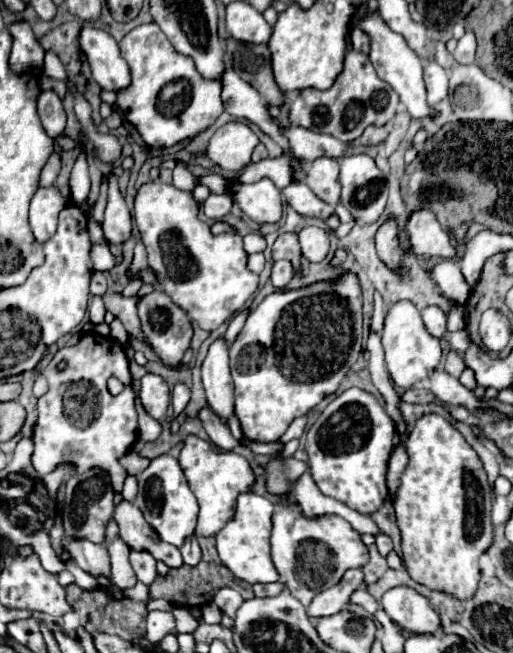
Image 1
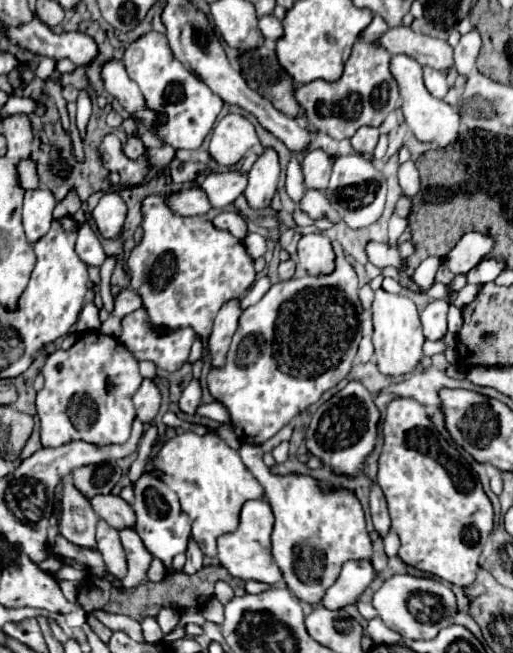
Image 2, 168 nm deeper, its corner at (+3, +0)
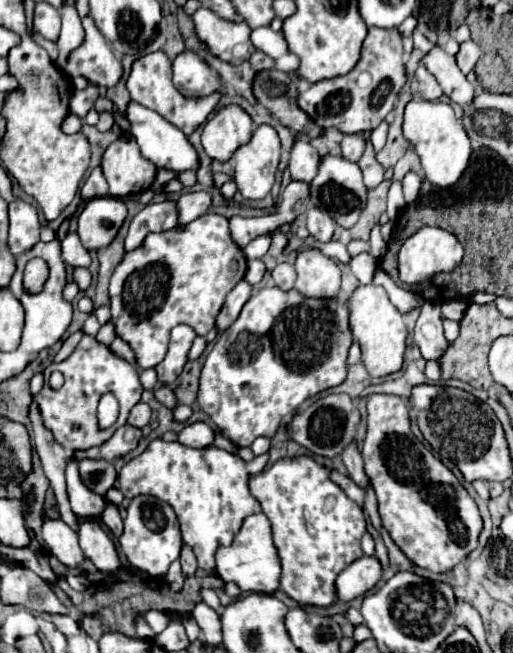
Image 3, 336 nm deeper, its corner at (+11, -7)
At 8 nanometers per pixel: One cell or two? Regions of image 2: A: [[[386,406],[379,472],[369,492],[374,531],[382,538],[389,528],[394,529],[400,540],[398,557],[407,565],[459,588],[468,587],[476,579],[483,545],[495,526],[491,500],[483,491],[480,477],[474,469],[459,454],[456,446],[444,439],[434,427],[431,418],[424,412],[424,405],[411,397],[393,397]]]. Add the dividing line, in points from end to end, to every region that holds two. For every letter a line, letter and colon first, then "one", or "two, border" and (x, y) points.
A: two, border (377, 481), (384, 495), (391, 527)

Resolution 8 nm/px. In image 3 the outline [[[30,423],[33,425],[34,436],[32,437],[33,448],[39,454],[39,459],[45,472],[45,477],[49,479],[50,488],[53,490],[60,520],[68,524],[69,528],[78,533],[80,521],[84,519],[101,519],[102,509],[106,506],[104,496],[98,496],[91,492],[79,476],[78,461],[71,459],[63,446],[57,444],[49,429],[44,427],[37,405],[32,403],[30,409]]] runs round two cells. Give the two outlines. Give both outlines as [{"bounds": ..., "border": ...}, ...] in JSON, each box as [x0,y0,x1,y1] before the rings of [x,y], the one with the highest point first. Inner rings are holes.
[{"bounds":[30,403,81,533],"border":[[[32,403],[30,409],[30,423],[33,425],[33,448],[39,454],[39,459],[49,479],[50,488],[53,490],[60,520],[68,524],[69,528],[78,533],[81,519],[70,508],[69,495],[67,494],[66,465],[70,454],[66,453],[63,446],[57,444],[49,429],[44,427],[37,405]]]},{"bounds":[66,459,106,519],"border":[[[71,459],[66,465],[67,494],[69,495],[70,508],[79,519],[101,519],[102,509],[106,506],[104,496],[91,492],[79,476],[78,461]]]}]

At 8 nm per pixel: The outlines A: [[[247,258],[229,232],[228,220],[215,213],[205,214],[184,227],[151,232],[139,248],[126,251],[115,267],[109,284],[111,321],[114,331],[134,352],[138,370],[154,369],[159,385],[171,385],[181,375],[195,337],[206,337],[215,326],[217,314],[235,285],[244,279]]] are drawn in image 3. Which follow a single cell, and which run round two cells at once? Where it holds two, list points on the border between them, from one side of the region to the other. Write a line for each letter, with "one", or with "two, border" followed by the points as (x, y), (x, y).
A: two, border (197, 336), (185, 323), (177, 324), (169, 332), (169, 340), (162, 360), (153, 368)

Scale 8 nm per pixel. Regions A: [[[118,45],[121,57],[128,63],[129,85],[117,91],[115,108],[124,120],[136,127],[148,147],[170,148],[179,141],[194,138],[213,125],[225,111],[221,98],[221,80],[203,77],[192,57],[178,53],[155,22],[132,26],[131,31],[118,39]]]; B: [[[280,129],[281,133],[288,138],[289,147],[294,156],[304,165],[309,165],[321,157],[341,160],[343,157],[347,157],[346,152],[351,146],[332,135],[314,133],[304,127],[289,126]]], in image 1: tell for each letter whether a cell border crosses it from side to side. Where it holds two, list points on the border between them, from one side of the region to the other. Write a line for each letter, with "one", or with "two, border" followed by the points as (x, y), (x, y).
A: one
B: one

